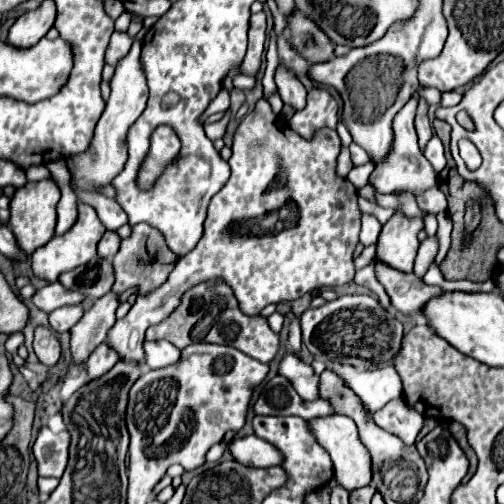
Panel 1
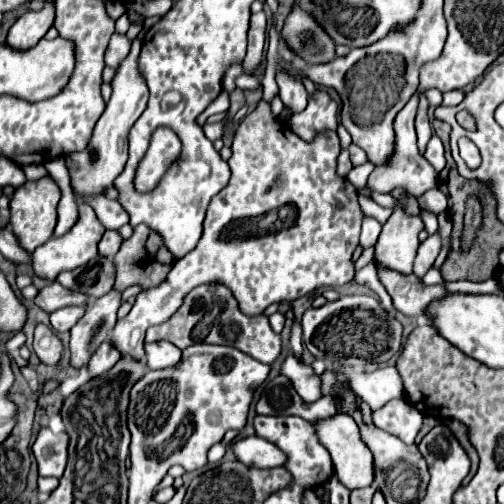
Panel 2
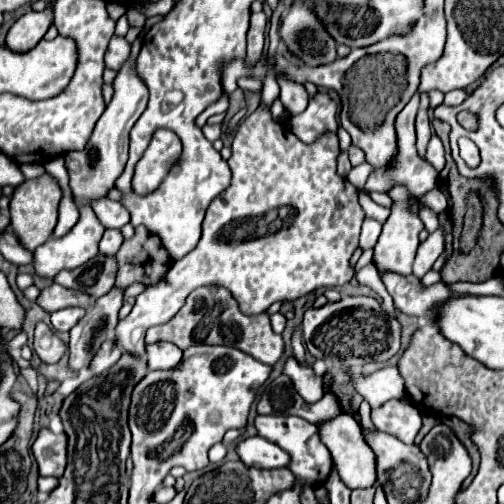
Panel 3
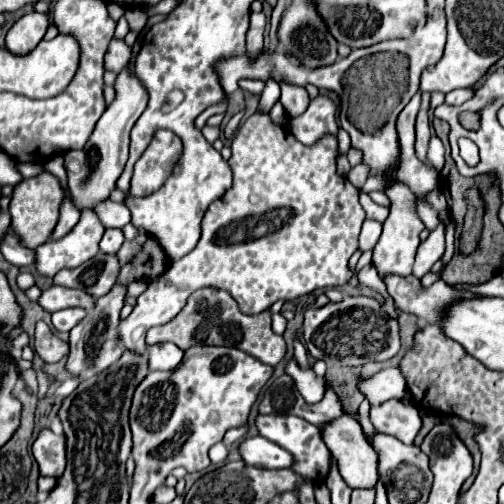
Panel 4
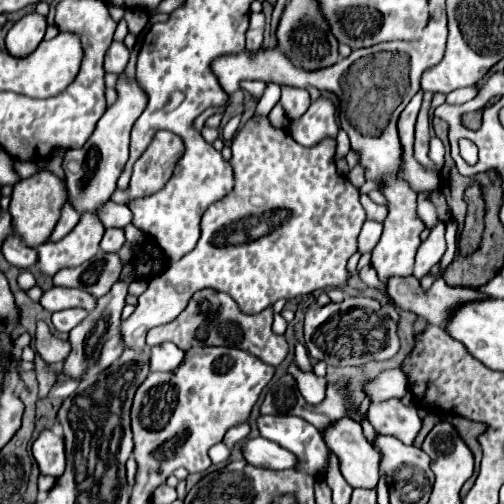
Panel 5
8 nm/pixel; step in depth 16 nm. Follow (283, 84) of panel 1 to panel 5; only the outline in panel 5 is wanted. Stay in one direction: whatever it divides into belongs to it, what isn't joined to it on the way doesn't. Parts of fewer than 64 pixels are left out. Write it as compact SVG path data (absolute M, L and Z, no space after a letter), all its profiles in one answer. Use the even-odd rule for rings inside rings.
M282 86L282 96L280 104L284 106L284 112L290 120L300 118L308 106L310 106L310 96L304 88L292 88L292 86Z

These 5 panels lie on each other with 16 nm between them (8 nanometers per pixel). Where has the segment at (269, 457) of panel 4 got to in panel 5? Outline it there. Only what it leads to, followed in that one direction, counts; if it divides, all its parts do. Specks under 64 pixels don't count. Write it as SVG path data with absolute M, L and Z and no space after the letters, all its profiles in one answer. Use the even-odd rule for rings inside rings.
M258 436L258 438L248 438L242 444L242 456L248 464L256 468L270 468L270 470L286 470L294 468L296 458L292 452L286 452L282 446Z

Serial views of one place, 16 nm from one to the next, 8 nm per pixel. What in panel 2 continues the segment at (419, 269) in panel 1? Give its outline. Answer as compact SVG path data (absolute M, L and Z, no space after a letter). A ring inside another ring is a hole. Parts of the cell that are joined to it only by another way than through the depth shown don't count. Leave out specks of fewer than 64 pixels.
M438 234L428 236L428 238L420 244L418 256L416 256L416 260L414 260L414 274L416 274L418 278L422 278L422 276L428 272L428 268L430 268L430 266L434 264L434 260L436 260L438 252L440 252L440 236L438 236Z

